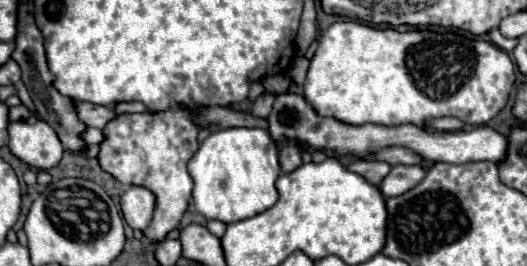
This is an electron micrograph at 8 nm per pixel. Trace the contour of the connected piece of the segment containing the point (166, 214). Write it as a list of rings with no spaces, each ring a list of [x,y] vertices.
[[[174,108],[166,112],[122,114],[114,124],[108,124],[106,140],[100,146],[100,166],[122,184],[136,184],[150,188],[158,196],[154,218],[144,230],[150,242],[162,242],[168,232],[178,228],[182,214],[188,208],[192,178],[186,170],[190,156],[198,150],[198,126],[188,118],[190,108]]]

